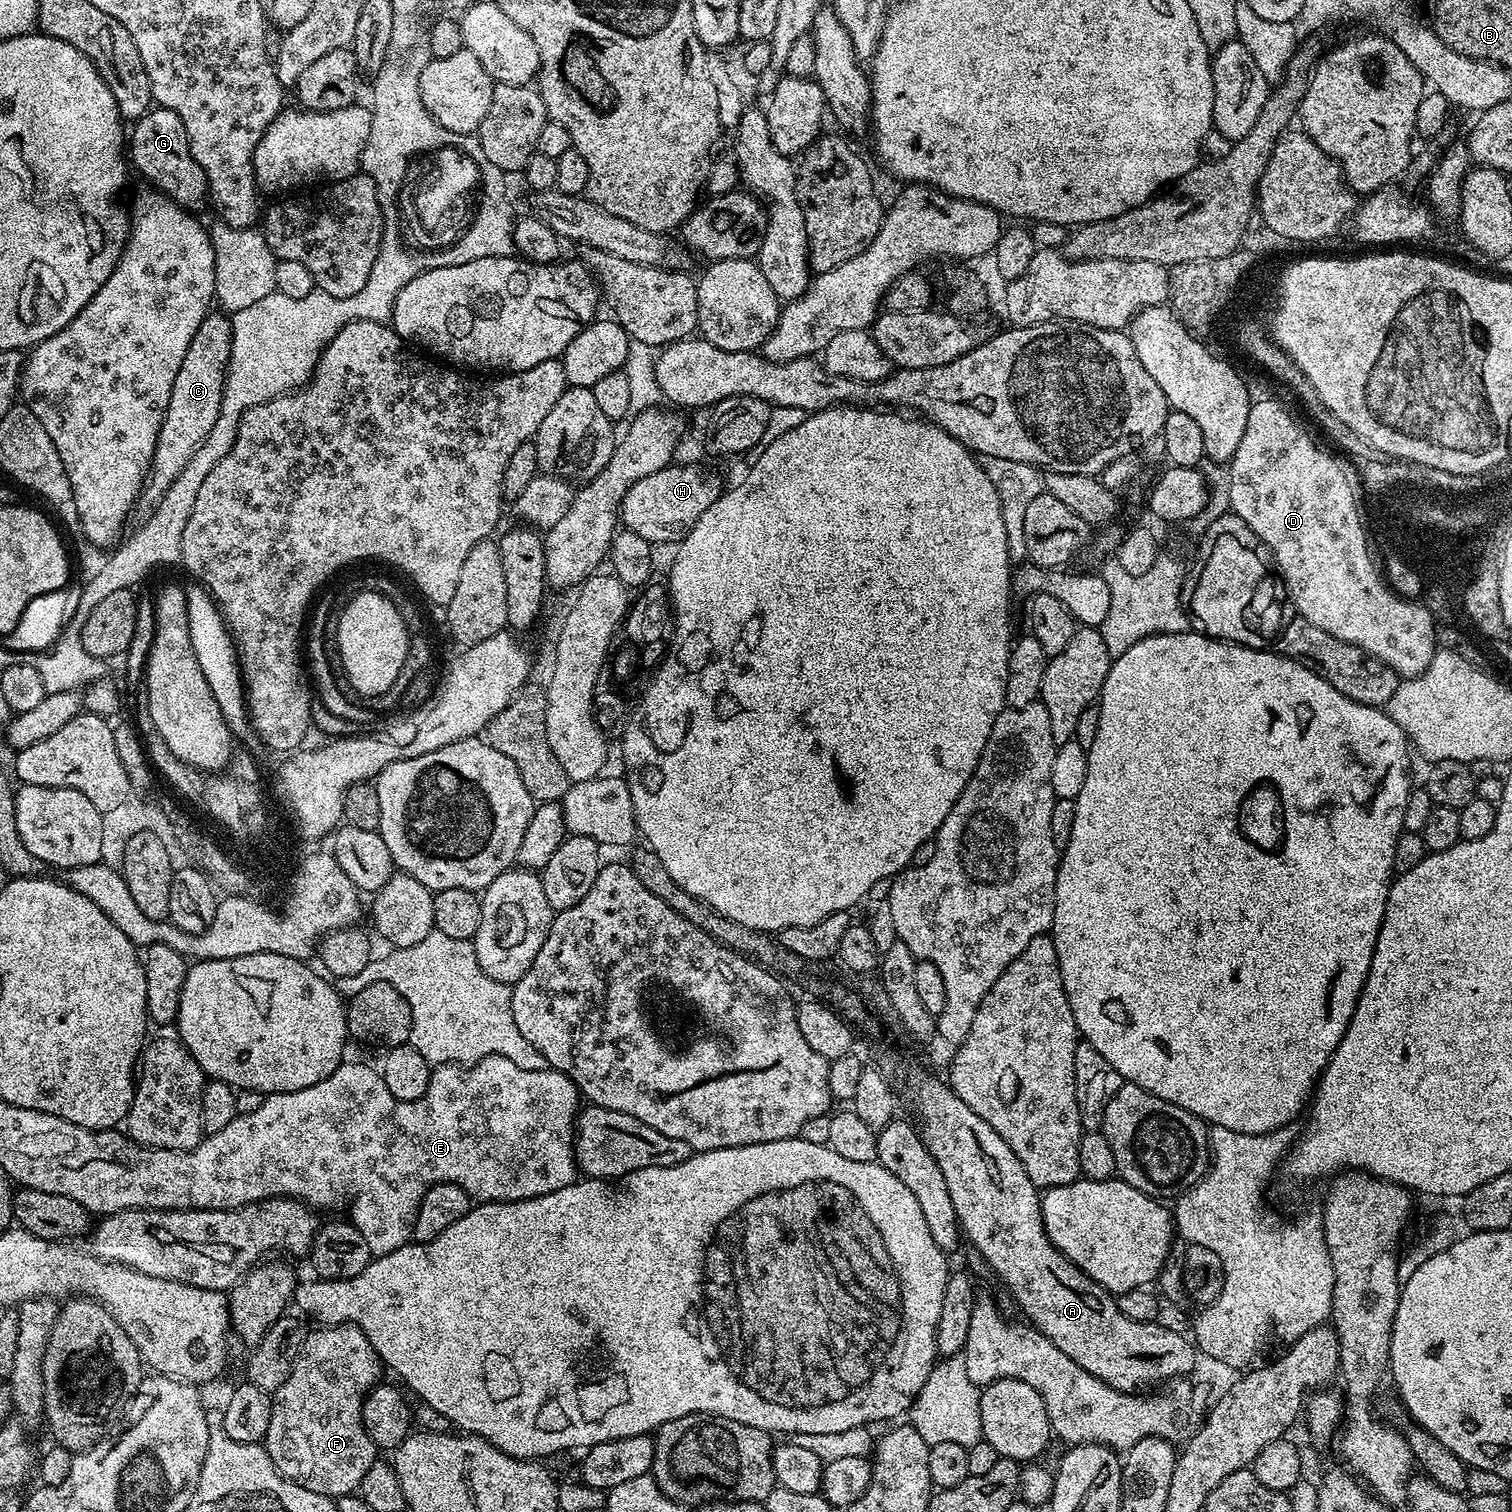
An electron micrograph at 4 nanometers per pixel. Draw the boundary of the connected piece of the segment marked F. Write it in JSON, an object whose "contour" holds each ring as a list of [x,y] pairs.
{"contour":[[[353,1324],[316,1326],[305,1335],[304,1345],[282,1386],[272,1396],[270,1430],[263,1438],[274,1466],[287,1480],[294,1481],[314,1494],[339,1498],[351,1496],[359,1489],[366,1470],[378,1459],[376,1443],[366,1434],[362,1422],[362,1406],[368,1392],[381,1383],[380,1356],[370,1346],[366,1334]]]}

